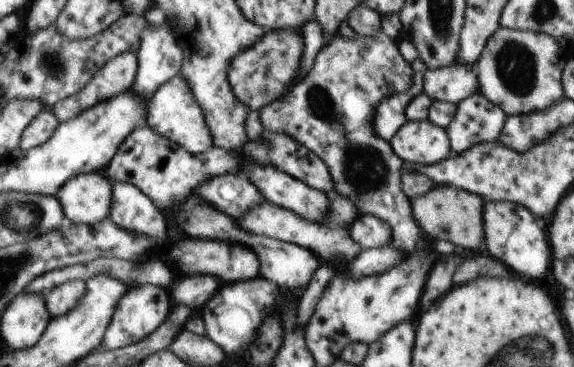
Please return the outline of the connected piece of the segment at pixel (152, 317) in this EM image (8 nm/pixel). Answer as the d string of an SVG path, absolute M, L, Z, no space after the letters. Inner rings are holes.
M144 284L144 286L136 286L132 290L128 290L128 294L124 294L116 306L110 326L106 328L106 334L102 338L101 350L114 350L124 348L140 340L144 340L146 336L150 336L168 316L168 312L172 308L173 303L168 300L168 294L164 288L160 286L152 286L152 284ZM152 294L154 294L154 302L152 302Z

